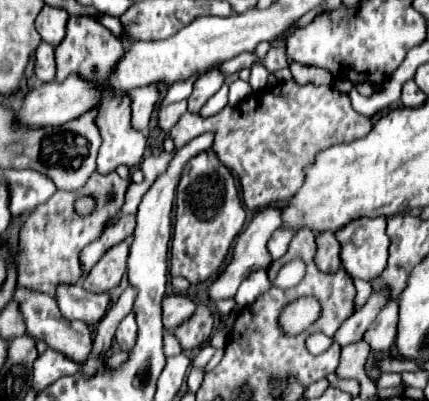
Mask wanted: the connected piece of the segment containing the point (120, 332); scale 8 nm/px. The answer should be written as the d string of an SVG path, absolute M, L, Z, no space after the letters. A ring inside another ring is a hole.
M130 312L118 326L116 330L116 340L120 344L120 348L124 352L130 352L136 344L136 334L138 334L138 326L136 326L136 320L134 320L134 314Z

